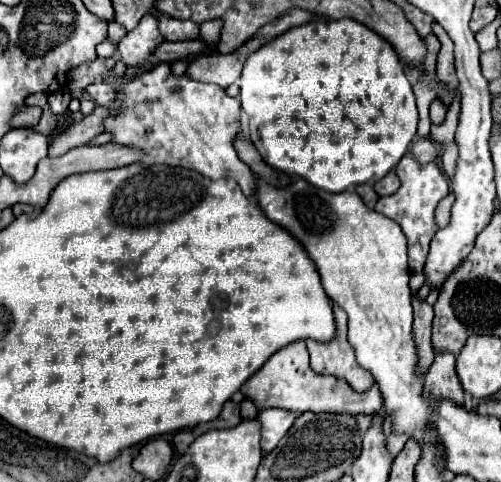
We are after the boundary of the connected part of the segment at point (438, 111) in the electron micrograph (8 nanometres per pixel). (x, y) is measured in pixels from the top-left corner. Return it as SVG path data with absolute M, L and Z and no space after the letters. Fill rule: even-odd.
M435 99L433 103L431 103L431 123L433 125L441 125L443 121L445 121L445 113L447 113L447 109L445 109L445 105L439 101L439 99Z

